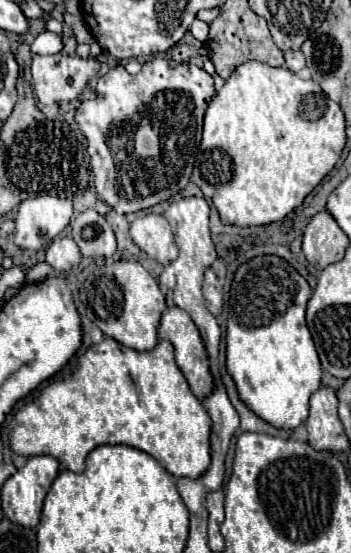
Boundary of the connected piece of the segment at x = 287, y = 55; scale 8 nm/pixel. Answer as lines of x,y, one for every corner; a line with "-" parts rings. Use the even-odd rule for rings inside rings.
292,49
284,51
284,59
286,59
286,67
290,71
294,71
294,73
298,73
300,69
304,69
304,65
306,65
302,51
292,51

